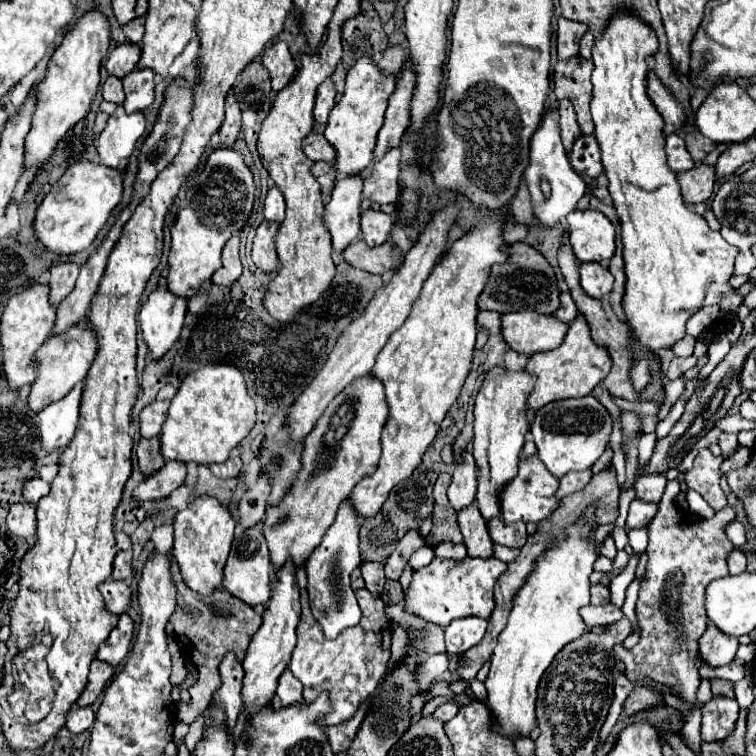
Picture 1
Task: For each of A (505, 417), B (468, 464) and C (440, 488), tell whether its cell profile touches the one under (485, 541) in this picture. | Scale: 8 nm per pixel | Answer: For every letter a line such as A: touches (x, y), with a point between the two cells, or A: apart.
A: touches (480, 513)
B: touches (466, 507)
C: touches (459, 527)

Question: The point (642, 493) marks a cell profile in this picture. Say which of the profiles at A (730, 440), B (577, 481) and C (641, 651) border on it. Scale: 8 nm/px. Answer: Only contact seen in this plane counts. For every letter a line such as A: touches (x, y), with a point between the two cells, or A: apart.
A: apart
B: apart
C: touches (663, 492)

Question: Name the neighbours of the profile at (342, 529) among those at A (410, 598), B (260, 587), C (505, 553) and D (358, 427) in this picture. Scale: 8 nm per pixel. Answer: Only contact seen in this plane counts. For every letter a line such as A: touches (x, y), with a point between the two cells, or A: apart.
A: apart
B: apart
C: apart
D: touches (325, 532)

